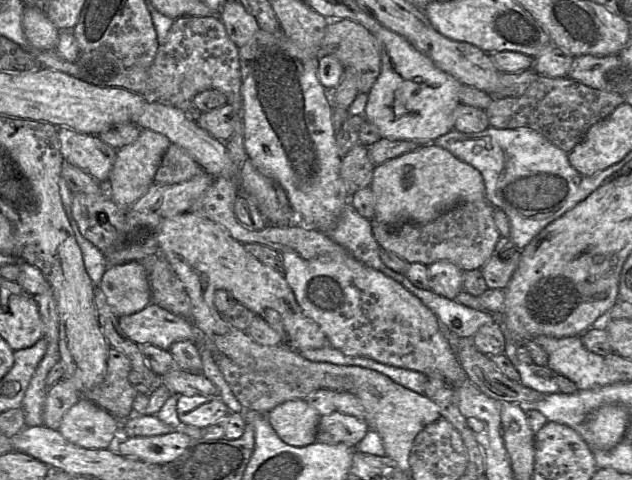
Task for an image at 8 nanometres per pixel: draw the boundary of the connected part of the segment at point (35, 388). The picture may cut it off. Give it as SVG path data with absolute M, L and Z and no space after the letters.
M50 340L47 350L38 364L24 394L21 408L24 411L25 426L42 426L42 412L47 384L46 376L53 365L59 361L58 340Z

